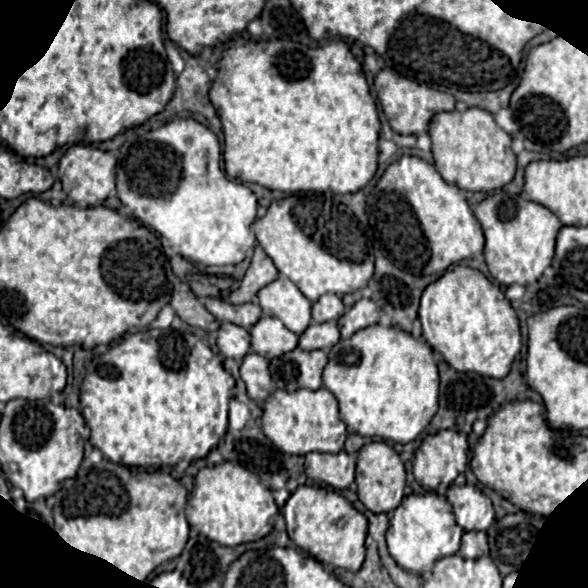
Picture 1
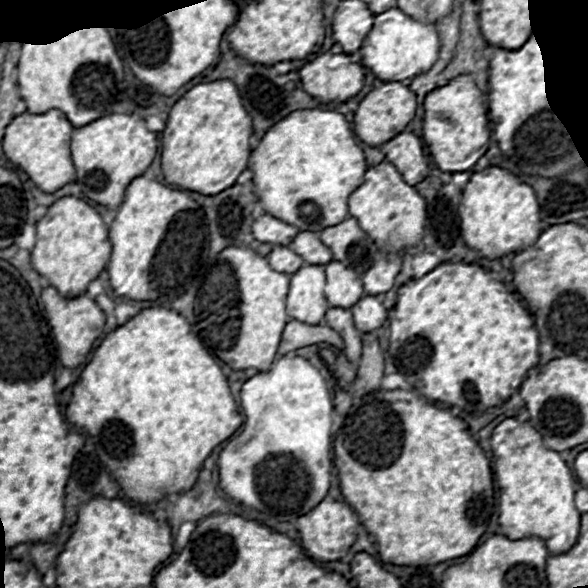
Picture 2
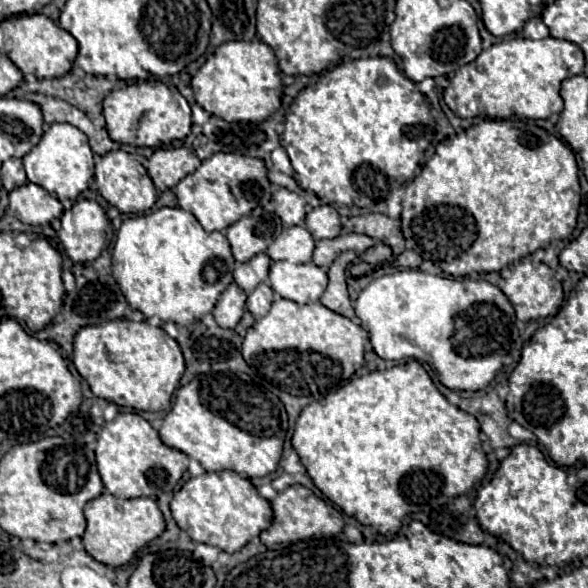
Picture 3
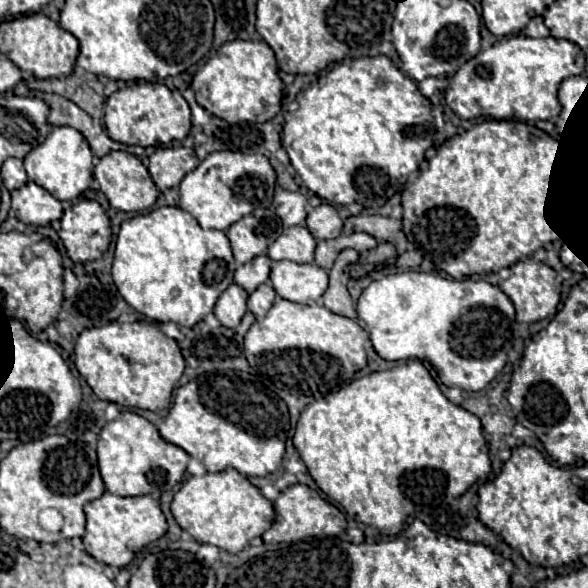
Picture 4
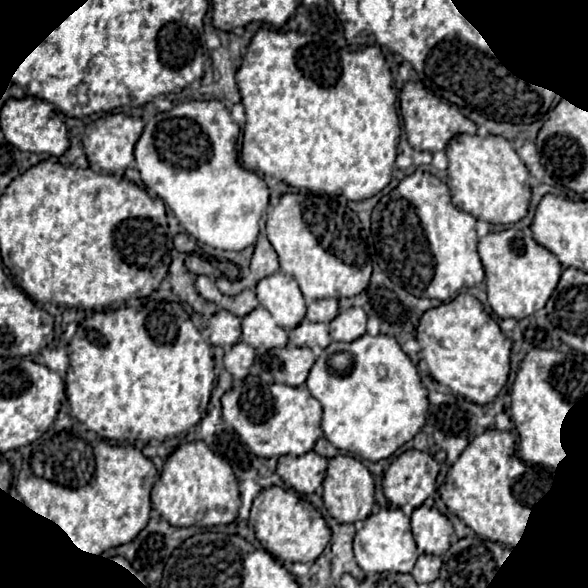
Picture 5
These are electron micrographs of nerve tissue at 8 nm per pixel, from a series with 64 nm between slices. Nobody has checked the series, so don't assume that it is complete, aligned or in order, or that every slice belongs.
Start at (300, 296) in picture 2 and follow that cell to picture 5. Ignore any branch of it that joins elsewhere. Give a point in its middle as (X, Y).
(279, 294)

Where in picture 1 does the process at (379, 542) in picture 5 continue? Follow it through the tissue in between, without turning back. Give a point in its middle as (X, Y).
(422, 529)

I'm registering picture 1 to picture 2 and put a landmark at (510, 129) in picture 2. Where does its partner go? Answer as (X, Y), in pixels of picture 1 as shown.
(289, 566)

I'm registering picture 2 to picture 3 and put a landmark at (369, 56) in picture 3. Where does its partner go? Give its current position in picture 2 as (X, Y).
(539, 340)

